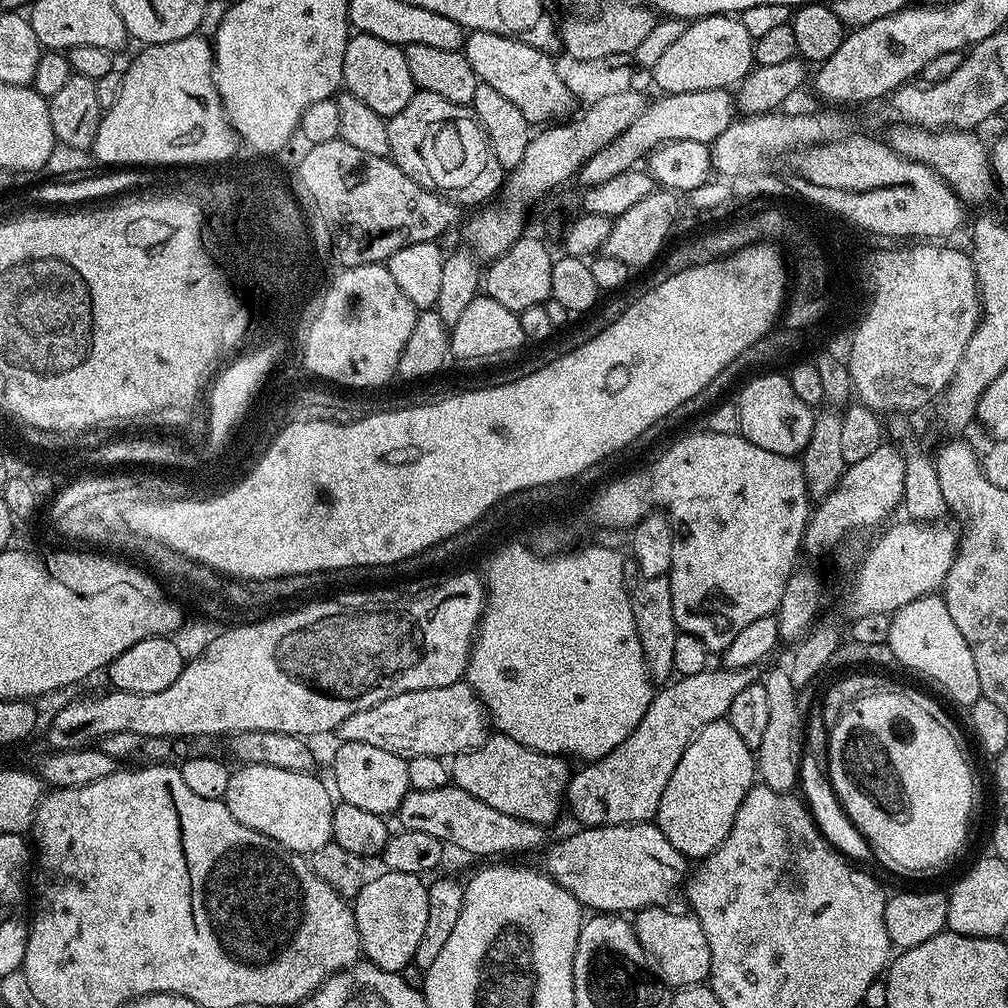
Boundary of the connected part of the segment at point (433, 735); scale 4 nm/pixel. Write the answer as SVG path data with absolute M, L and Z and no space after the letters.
M467 682L394 694L394 698L378 702L378 706L350 714L338 729L339 739L343 742L366 742L405 758L418 754L451 758L460 752L473 752L488 741L489 735L488 710L480 700L480 694Z

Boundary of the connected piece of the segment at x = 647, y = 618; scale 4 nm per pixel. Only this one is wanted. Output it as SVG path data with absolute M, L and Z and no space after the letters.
M628 562L624 566L624 584L628 587L648 673L653 681L671 681L674 676L674 638L678 629L674 622L674 598L670 594L670 582L667 576L643 576L639 566Z

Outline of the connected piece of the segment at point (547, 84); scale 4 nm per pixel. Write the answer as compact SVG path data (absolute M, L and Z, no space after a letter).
M475 30L467 33L462 51L470 62L477 81L494 86L498 94L510 98L510 102L514 102L514 106L526 114L529 125L544 126L569 115L568 107L574 101L574 96L572 92L568 93L568 84L560 77L549 53L515 40L513 36Z

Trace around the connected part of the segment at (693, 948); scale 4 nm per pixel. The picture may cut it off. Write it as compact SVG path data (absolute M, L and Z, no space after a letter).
M653 906L635 913L634 927L638 942L642 942L644 951L654 961L659 979L669 989L679 990L691 984L705 983L710 970L710 946L706 942L706 934L702 934L702 926L695 914L683 916L670 909L668 906Z

